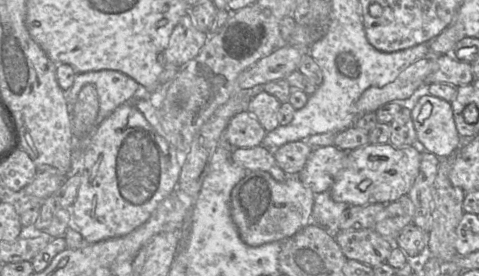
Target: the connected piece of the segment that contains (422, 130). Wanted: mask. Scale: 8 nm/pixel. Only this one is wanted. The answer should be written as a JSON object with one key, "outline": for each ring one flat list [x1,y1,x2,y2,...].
{"outline":[[423,94,411,108,411,117,422,150,442,159,453,156,462,145,450,102]]}

